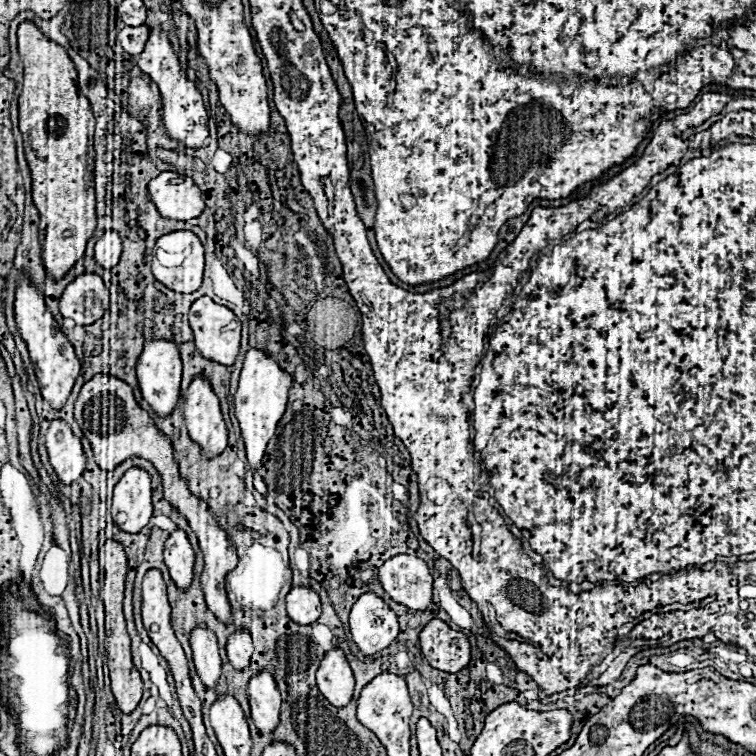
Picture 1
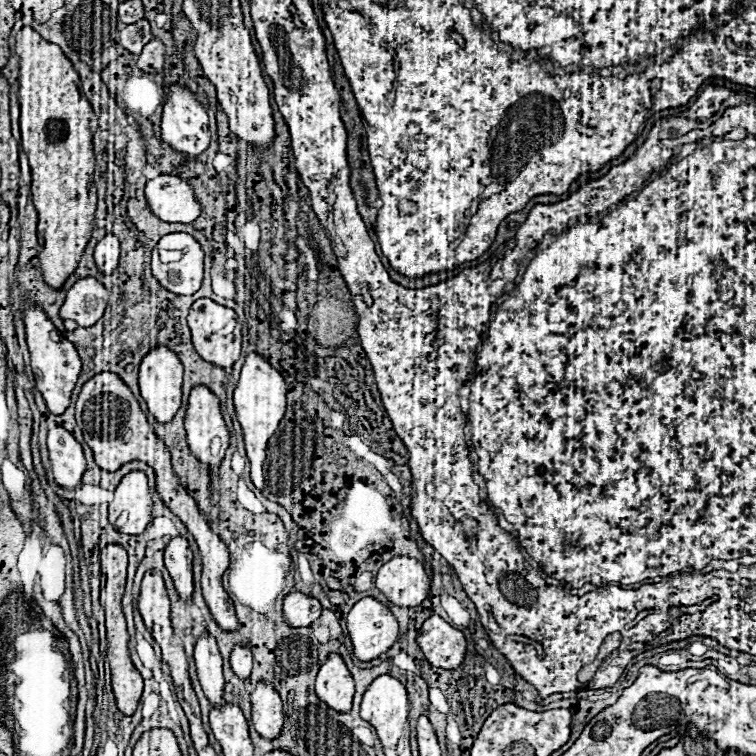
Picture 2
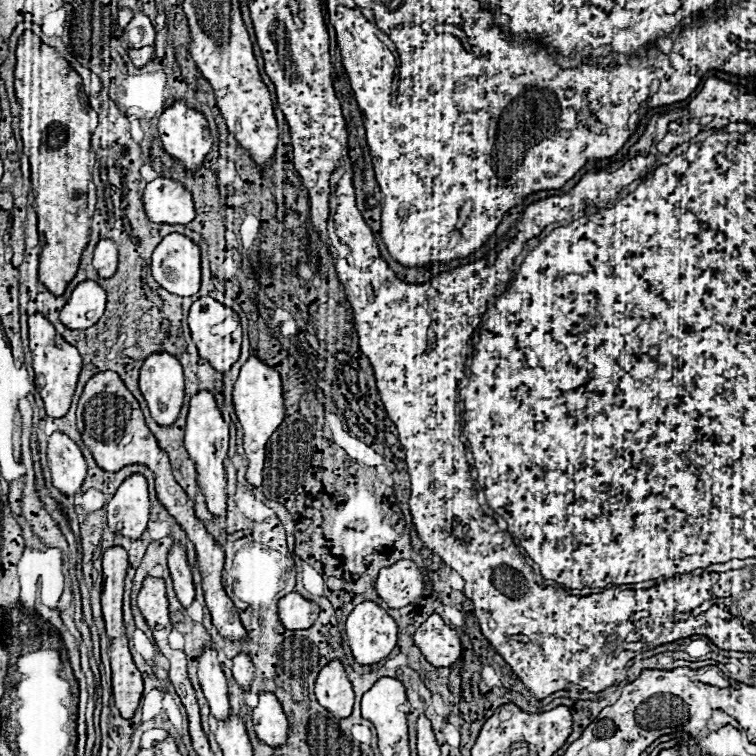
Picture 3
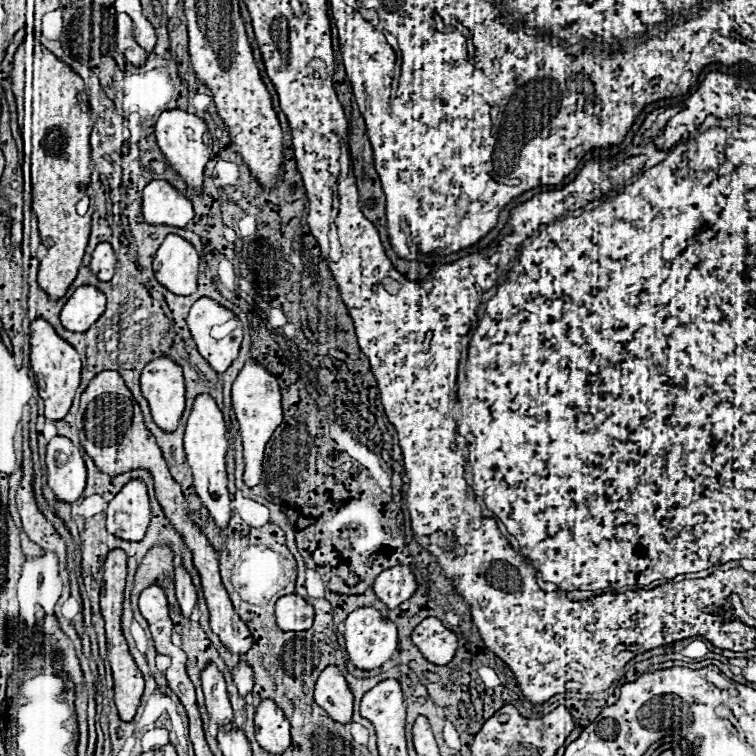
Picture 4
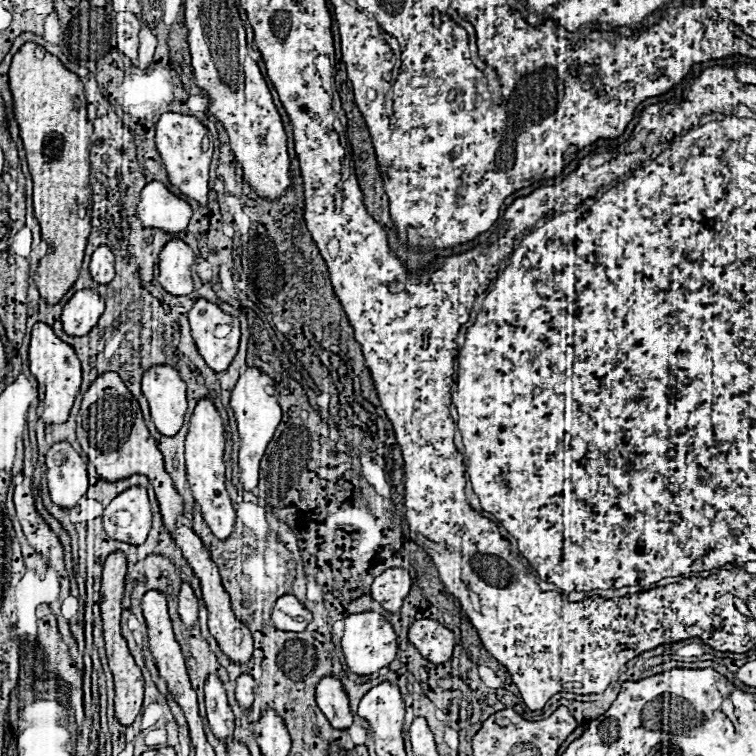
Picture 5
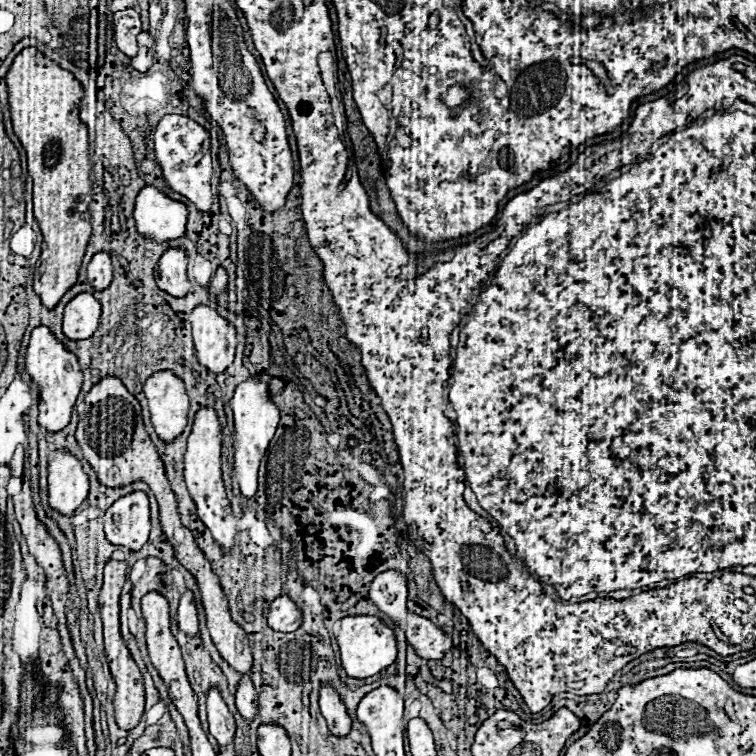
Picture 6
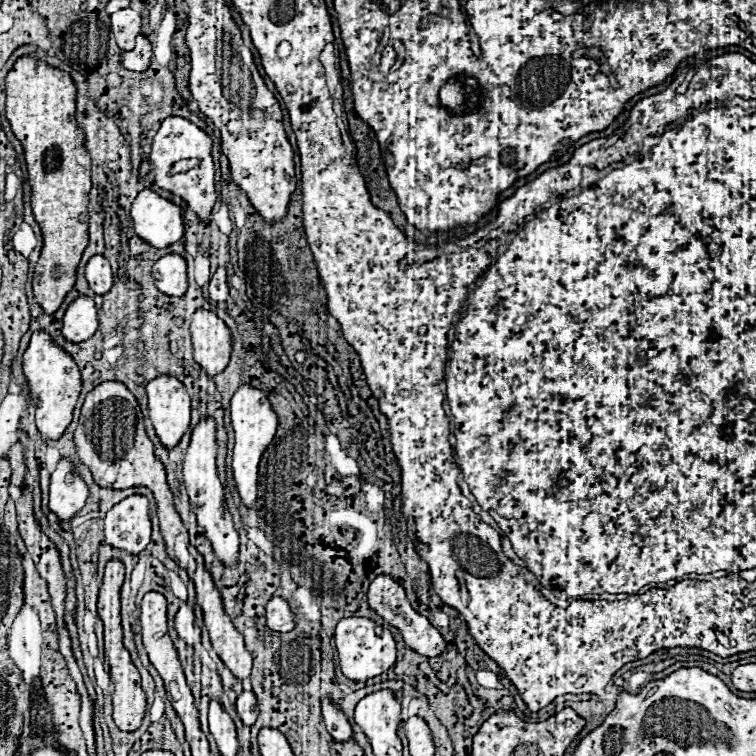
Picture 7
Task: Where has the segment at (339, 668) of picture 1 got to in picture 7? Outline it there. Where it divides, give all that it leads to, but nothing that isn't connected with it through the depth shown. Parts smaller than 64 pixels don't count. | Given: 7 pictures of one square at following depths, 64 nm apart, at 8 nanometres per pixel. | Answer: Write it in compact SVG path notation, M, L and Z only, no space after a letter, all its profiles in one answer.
M330 698L322 700L322 718L328 732L334 736L334 740L348 740L352 736L352 726L346 714Z

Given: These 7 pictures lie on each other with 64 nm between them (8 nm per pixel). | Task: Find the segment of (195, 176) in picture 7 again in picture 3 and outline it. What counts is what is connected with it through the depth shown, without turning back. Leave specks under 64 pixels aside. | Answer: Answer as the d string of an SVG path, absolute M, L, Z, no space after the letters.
M174 100L174 104L162 112L158 122L164 150L180 160L188 170L198 170L212 146L206 130L206 116L190 108L184 100Z

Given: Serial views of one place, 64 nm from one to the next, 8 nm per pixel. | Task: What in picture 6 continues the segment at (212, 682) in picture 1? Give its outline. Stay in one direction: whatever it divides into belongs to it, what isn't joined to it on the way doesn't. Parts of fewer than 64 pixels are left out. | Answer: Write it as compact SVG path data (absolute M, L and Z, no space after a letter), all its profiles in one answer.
M210 688L206 696L208 706L208 724L210 734L220 742L220 746L230 746L234 740L234 716L230 714L222 692L218 688Z

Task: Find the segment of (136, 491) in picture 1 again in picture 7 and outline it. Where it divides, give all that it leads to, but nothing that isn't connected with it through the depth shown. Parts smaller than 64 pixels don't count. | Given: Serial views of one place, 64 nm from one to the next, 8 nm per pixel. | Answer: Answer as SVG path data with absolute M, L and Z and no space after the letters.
M132 494L114 504L104 518L104 538L110 546L138 554L150 542L148 498Z

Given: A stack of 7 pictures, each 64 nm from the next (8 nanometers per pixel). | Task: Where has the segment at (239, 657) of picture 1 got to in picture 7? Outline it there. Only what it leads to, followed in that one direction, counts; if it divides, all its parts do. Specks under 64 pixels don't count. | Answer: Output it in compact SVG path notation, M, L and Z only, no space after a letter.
M248 686L238 694L238 698L236 698L236 710L238 710L238 714L240 714L240 718L242 718L242 722L246 726L252 726L256 722L258 704L256 704L254 692Z

